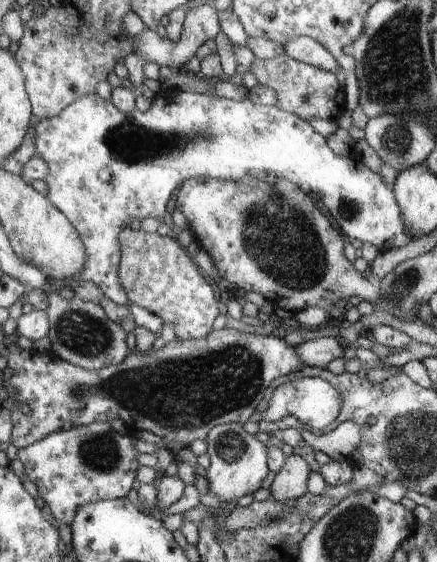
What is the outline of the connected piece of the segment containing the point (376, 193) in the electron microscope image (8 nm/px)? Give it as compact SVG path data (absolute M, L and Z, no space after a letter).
M178 91L170 97L159 97L156 96L152 100L152 106L147 111L140 112L135 109L130 114L126 114L120 110L116 105L113 105L111 101L104 100L98 94L89 94L83 96L80 100L75 100L69 104L57 117L54 118L40 118L38 122L32 121L31 127L28 129L27 134L33 134L36 137L36 153L39 154L49 165L49 175L44 180L48 187L49 192L47 197L59 208L66 216L70 219L71 223L78 230L80 238L82 239L84 246L87 249L88 261L84 266L84 269L78 273L77 276L71 278L63 278L66 281L62 281L61 287L66 287L69 284L75 283L73 281L87 280L93 281L97 287L100 287L105 293L105 296L117 305L125 306L129 308L129 311L135 317L136 325L146 327L149 331L154 334L157 331L161 331L164 321L145 308L140 308L138 305L130 302L129 295L126 290L122 287L119 281L118 269L121 265L121 249L118 244L118 239L122 229L128 227L128 223L131 220L140 219L143 221L145 217L165 217L167 215L167 203L169 203L169 197L173 195L173 191L185 183L187 180L191 180L194 177L209 176L212 178L221 179L233 179L233 181L239 181L239 179L245 179L245 177L251 177L251 179L265 179L265 175L273 175L273 179L289 180L291 183L298 185L302 190L315 196L320 201L321 205L336 224L339 229L342 230L343 235L349 239L359 239L363 243L372 243L379 251L383 253L385 251L395 249L415 240L410 234L406 233L406 223L402 221L402 210L398 206L398 200L393 197L393 188L389 187L383 179L381 179L380 173L373 173L369 171L367 167L363 167L359 163L359 157L355 161L355 157L351 159L349 157L339 157L335 155L334 151L331 151L328 146L328 139L321 136L315 129L309 124L307 120L303 120L297 117L295 114L287 113L286 111L280 110L277 106L258 106L257 104L251 103L251 100L235 101L227 98L219 98L215 96L208 96L207 94L196 94L195 92Z

